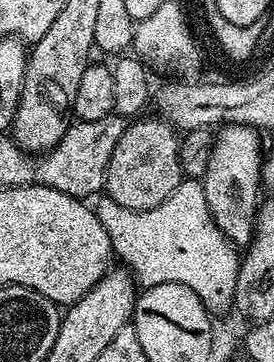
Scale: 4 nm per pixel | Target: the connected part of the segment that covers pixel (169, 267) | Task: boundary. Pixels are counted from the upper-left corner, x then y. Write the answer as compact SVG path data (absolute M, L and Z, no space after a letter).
M182 180L171 196L149 209L125 208L107 195L101 198L94 204L94 213L111 239L114 256L122 259L120 262L133 274L138 286L149 288L175 282L197 292L197 281L219 281L219 277L227 275L231 279L231 292L235 293L239 253L219 231L207 207L202 182Z

